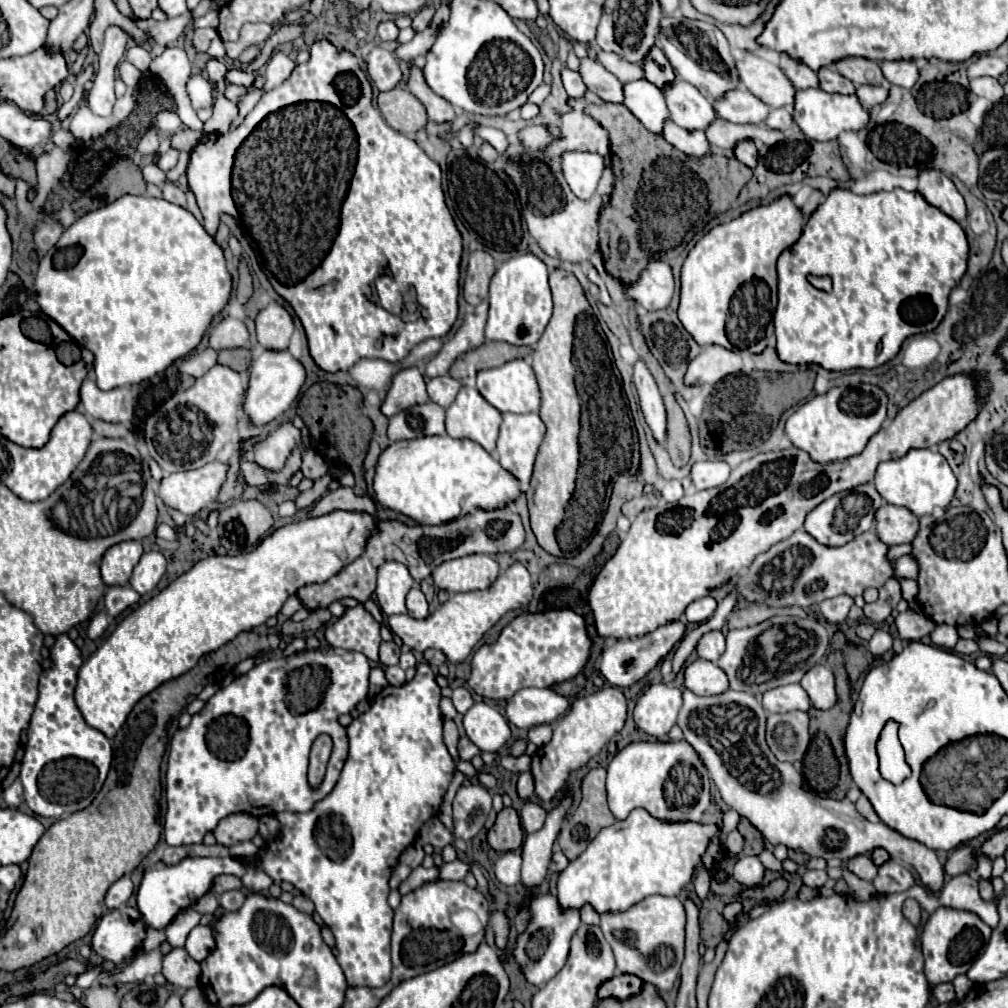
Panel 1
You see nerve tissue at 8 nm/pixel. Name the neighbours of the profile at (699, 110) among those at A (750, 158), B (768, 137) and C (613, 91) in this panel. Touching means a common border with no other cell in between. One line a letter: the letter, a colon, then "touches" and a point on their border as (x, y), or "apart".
A: apart
B: touches (711, 123)
C: apart

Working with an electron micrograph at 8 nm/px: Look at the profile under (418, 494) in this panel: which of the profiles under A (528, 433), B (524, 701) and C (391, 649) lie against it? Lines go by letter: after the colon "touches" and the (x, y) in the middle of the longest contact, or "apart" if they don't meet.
A: touches (506, 469)
B: apart
C: apart

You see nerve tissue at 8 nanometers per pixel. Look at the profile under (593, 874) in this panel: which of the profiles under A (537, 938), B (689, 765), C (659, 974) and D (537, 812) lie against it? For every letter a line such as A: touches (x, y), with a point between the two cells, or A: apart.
A: touches (561, 908)
B: touches (659, 818)
C: touches (640, 901)
D: apart

